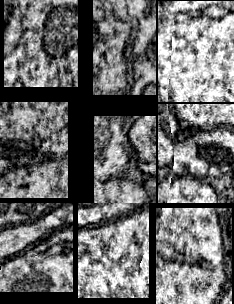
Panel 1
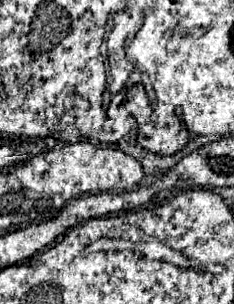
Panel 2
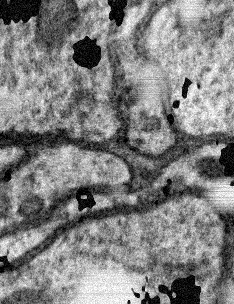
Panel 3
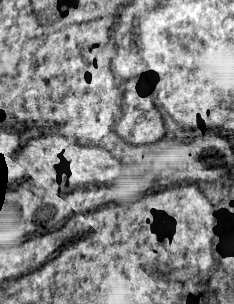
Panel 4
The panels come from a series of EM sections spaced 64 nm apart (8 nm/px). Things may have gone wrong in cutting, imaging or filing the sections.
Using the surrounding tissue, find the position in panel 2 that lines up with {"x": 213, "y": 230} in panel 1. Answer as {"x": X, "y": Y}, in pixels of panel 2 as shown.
{"x": 228, "y": 234}

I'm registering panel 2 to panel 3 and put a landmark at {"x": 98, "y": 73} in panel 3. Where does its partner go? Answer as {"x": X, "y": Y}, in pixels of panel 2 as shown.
{"x": 93, "y": 77}

